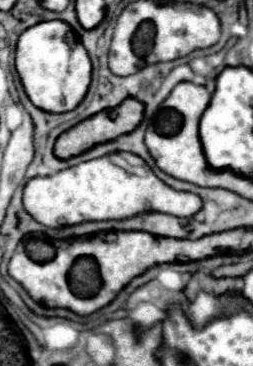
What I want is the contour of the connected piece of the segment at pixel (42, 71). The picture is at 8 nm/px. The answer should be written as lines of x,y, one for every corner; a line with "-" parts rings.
63,20
39,22
27,28
17,42
17,72
29,100
45,112
69,112
85,98
91,82
91,60
73,28

